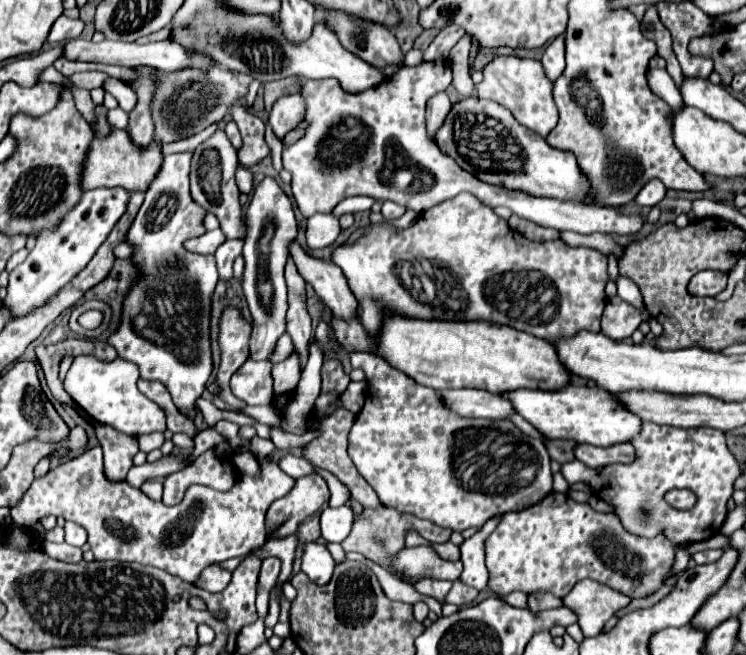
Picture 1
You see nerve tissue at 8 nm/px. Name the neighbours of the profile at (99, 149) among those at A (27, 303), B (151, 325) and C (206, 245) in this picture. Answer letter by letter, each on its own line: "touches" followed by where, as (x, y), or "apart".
A: touches (110, 186)
B: touches (156, 176)
C: apart

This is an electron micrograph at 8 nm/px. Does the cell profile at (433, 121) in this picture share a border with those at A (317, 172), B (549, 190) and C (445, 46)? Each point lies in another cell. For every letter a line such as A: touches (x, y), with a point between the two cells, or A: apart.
A: touches (425, 116)
B: touches (443, 123)
C: apart

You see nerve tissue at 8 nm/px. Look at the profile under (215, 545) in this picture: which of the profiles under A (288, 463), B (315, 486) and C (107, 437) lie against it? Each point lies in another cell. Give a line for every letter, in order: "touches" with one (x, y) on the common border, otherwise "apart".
A: touches (285, 471)
B: touches (270, 505)
C: touches (103, 468)

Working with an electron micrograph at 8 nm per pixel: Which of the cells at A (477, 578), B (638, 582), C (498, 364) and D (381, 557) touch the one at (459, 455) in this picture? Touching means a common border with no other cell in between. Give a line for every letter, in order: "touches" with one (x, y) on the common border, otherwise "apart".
A: touches (494, 515)
B: touches (530, 506)
C: touches (405, 373)
D: touches (401, 511)

